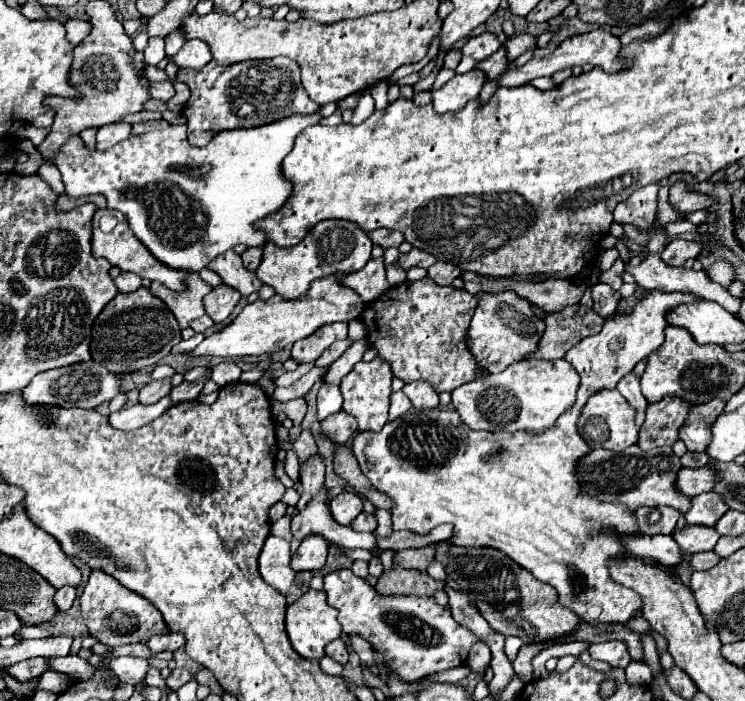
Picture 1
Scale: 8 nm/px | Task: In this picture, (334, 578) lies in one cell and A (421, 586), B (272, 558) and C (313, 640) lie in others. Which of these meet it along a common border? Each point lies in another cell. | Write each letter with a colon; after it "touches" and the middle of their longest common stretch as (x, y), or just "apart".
A: touches (400, 594)
B: apart
C: touches (334, 609)

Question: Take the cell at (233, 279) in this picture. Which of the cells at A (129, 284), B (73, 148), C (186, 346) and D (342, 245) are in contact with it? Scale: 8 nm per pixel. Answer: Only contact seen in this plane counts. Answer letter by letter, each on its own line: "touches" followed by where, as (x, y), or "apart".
A: apart
B: touches (218, 255)
C: apart
D: touches (259, 277)

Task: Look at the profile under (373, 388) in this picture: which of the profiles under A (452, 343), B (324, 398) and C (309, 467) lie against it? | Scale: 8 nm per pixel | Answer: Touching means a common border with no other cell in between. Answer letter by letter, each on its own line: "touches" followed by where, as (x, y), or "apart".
A: touches (388, 363)
B: touches (341, 396)
C: apart

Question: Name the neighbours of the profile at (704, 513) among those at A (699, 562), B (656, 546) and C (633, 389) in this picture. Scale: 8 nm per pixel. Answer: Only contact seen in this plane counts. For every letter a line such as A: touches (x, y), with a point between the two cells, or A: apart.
A: apart
B: apart
C: apart

